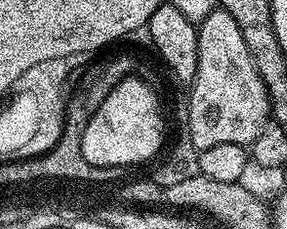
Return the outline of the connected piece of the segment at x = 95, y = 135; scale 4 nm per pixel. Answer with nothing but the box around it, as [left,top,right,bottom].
[82,74,164,169]

